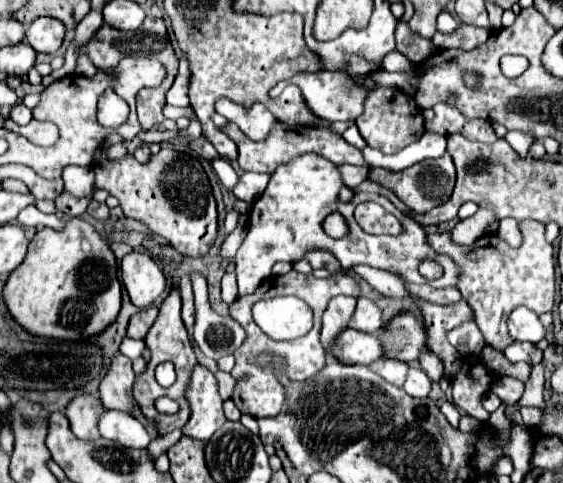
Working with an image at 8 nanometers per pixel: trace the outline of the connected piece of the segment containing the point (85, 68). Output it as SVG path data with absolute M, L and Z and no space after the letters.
M79 53L79 59L77 59L77 67L75 67L75 73L79 73L79 75L85 75L85 77L93 77L95 73L97 73L97 69L95 69L95 65L83 55L83 53Z

